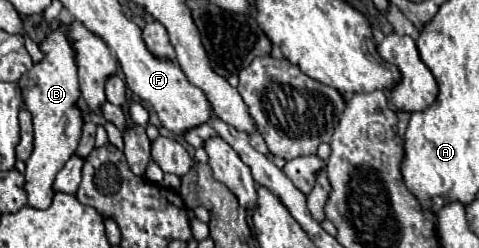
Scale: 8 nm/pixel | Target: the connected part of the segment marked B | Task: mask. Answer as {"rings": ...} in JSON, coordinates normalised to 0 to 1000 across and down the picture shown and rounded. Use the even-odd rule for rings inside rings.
{"rings":[[[123,93],[119,117],[102,125],[98,149],[81,173],[90,206],[90,238],[73,254],[69,286],[52,294],[40,319],[48,423],[61,440],[69,472],[69,617],[52,649],[52,770],[61,794],[61,827],[73,843],[98,843],[111,802],[111,730],[115,706],[132,681],[136,649],[157,625],[157,601],[173,528],[173,448],[161,431],[169,391],[165,327],[161,327],[161,222],[152,214],[152,173],[140,149],[144,93]]]}

